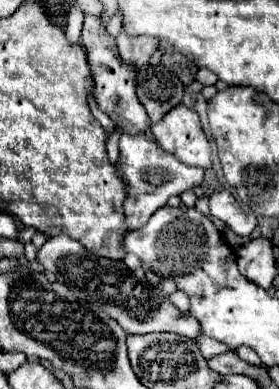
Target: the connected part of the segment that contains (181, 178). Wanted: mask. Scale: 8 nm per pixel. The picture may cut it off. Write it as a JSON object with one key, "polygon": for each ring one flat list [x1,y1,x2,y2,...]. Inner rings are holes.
{"polygon":[[121,135,119,139,119,163,117,171,123,177,125,185,131,189,127,191,127,199,123,203,125,209,125,225,129,231,135,231,147,223,147,219,161,207,167,205,167,199,171,195,179,195,195,185,203,183,203,169,187,167,179,163,173,155,163,151,161,147,153,145,145,135,131,137,131,135]]}

